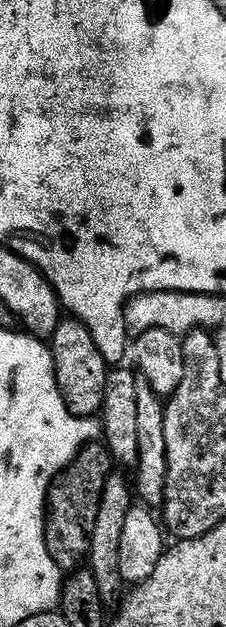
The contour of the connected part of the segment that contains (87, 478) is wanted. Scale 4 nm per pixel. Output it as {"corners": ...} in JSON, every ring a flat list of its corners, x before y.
{"corners":[[93,443,85,445,80,454,64,468,63,473,48,488,48,504,44,514,44,538,50,559,67,575,79,568,88,556,92,542,94,523,98,519,98,507,102,491,114,472,112,455,107,445]]}

